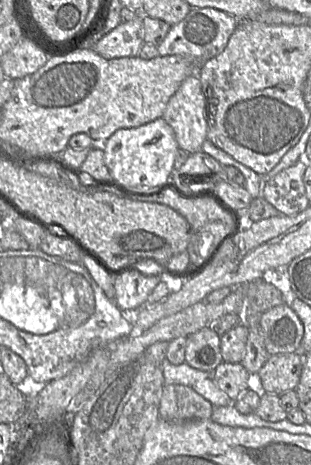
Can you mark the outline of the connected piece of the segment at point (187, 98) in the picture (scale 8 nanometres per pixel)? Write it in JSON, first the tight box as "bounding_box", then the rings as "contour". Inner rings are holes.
{"bounding_box":[162,74,207,154],"contour":[[[196,74],[184,80],[169,100],[162,117],[172,127],[180,149],[189,154],[202,152],[202,145],[207,140],[206,99]]]}

